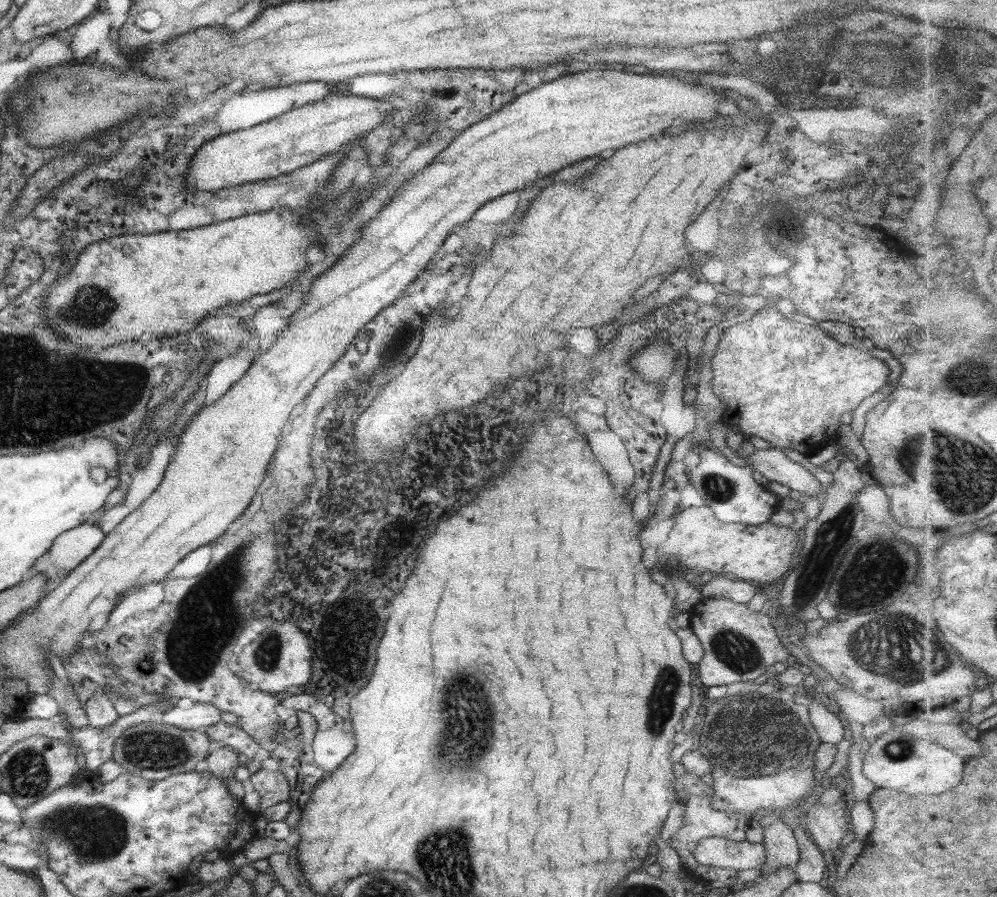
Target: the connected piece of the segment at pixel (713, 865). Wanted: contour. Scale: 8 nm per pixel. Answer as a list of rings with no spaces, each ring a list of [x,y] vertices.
[[[703,838],[695,844],[692,855],[705,870],[743,871],[760,869],[766,860],[762,844],[733,842],[721,838]]]

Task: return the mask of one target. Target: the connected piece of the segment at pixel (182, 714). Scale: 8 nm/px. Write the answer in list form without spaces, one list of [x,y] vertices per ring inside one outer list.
[[[193,703],[190,708],[172,707],[161,716],[161,722],[181,730],[202,730],[221,720],[221,711],[211,703]]]

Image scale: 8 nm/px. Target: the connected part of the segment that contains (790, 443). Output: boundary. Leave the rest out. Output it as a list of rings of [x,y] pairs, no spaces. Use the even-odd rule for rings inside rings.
[[[763,307],[763,309],[759,311],[759,313],[755,313],[750,320],[737,322],[729,326],[729,328],[723,329],[715,355],[711,358],[712,377],[710,384],[714,396],[717,396],[726,407],[720,419],[723,424],[726,426],[737,426],[737,428],[739,428],[741,432],[745,432],[748,437],[757,436],[757,438],[769,442],[773,448],[779,449],[781,452],[784,448],[788,448],[797,450],[797,452],[800,452],[803,456],[809,457],[813,456],[817,450],[821,450],[821,448],[825,448],[825,446],[836,442],[837,429],[840,425],[841,415],[845,414],[845,412],[854,411],[855,408],[859,406],[859,403],[863,401],[863,398],[867,398],[867,396],[871,396],[873,392],[877,392],[877,390],[887,382],[887,372],[889,372],[889,370],[887,370],[887,366],[885,366],[881,360],[875,360],[875,358],[871,358],[867,352],[861,352],[861,350],[857,350],[857,348],[853,348],[853,346],[843,346],[843,344],[839,346],[835,340],[831,340],[831,337],[823,330],[819,329],[817,325],[803,326],[803,324],[795,324],[795,322],[789,322],[785,316],[783,317],[783,315],[777,311],[777,308]],[[787,340],[795,342],[797,352],[789,352],[789,350],[783,348]]]

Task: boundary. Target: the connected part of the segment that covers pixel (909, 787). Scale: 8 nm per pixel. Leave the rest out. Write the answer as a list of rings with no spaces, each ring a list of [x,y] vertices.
[[[891,728],[870,742],[868,750],[862,755],[861,772],[877,789],[893,788],[907,794],[941,794],[961,784],[965,764],[964,757],[953,749]]]

